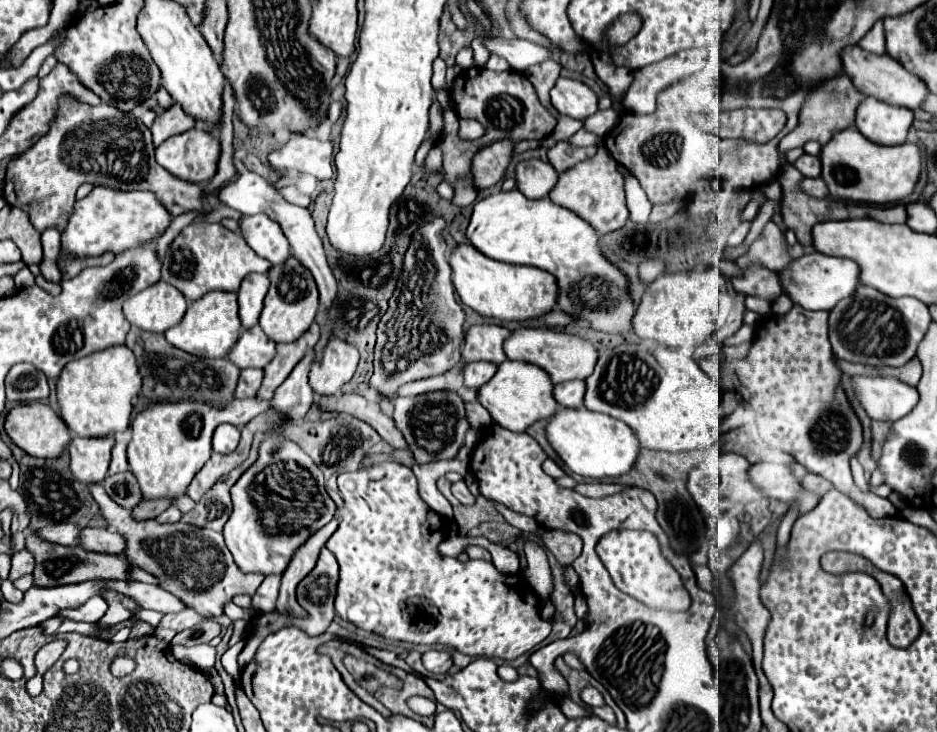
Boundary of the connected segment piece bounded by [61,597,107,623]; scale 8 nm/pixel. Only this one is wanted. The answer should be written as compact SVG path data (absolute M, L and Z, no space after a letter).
M91 597L83 607L79 609L65 609L63 611L63 619L73 619L73 621L89 621L89 623L97 623L101 619L101 615L107 611L107 601L101 597Z

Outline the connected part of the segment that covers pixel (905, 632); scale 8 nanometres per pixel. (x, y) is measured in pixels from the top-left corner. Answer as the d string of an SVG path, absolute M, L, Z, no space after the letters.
M878 568L877 575L881 575L876 580L880 584L884 595L889 599L889 605L891 605L889 623L887 623L889 643L893 643L895 647L907 649L919 637L919 631L921 631L919 619L913 613L909 595L905 593L901 580Z

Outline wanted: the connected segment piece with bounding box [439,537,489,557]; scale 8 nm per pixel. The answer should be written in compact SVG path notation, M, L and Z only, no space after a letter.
M449 537L439 545L439 555L441 557L455 557L459 551L463 551L463 547L471 545L471 543L489 543L485 537Z

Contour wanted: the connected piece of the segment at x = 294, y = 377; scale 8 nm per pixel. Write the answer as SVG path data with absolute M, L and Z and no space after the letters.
M315 351L307 353L285 379L285 383L275 391L271 407L285 413L293 423L301 421L313 403L315 391L309 385L309 369L315 361Z

